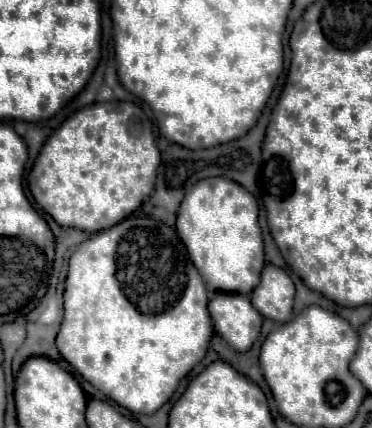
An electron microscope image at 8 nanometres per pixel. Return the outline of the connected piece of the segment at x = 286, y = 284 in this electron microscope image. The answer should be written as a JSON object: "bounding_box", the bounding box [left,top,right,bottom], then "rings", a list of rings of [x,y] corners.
{"bounding_box":[250,263,294,323],"rings":[[[268,263],[264,267],[260,285],[250,293],[250,301],[256,305],[262,317],[286,323],[292,317],[294,283],[284,269]]]}

